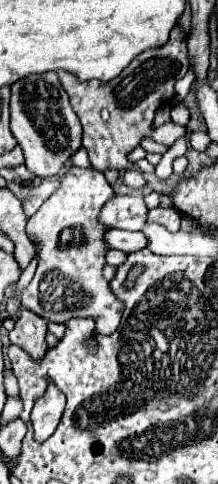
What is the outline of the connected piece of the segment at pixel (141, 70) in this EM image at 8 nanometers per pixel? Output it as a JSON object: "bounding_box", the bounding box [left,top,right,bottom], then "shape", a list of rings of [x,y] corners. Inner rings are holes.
{"bounding_box":[57,26,189,172],"shape":[[[179,26],[171,30],[169,42],[165,46],[139,54],[139,58],[121,72],[121,78],[115,78],[113,82],[79,82],[73,74],[57,70],[59,82],[69,94],[71,106],[83,124],[83,146],[87,148],[89,162],[97,172],[129,170],[133,166],[133,162],[129,160],[129,152],[141,142],[143,136],[149,136],[159,144],[173,146],[175,140],[187,134],[185,126],[177,126],[171,122],[159,128],[151,128],[157,108],[161,108],[175,96],[175,84],[187,74],[187,70],[189,60],[185,30]]]}

